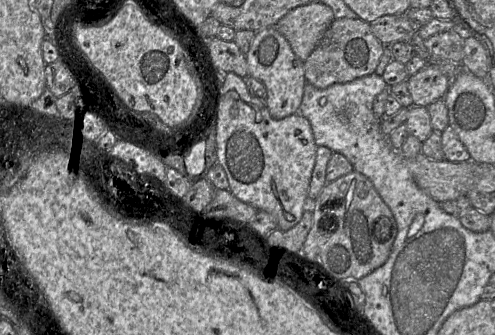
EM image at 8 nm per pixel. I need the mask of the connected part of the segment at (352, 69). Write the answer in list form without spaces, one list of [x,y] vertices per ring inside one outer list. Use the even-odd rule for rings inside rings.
[[[357,18],[335,19],[324,37],[304,61],[304,72],[308,83],[318,89],[334,84],[343,84],[375,73],[383,55],[383,45],[373,34],[370,23]]]

